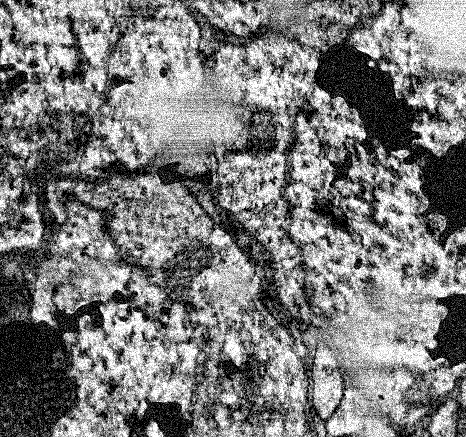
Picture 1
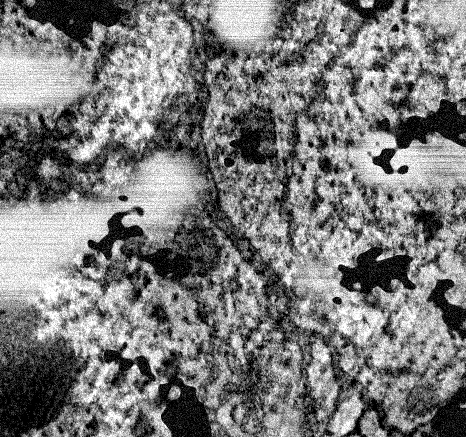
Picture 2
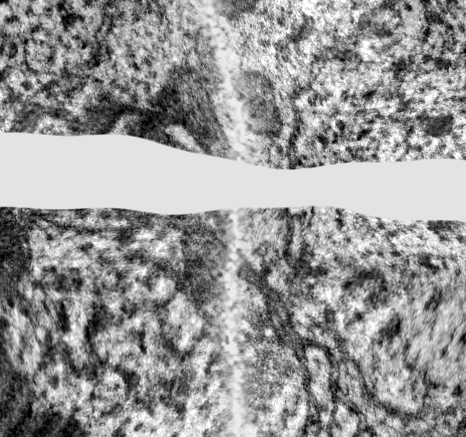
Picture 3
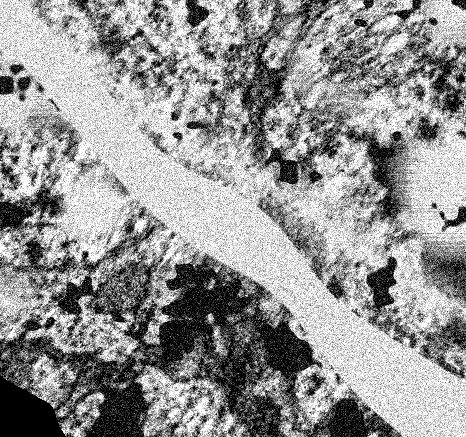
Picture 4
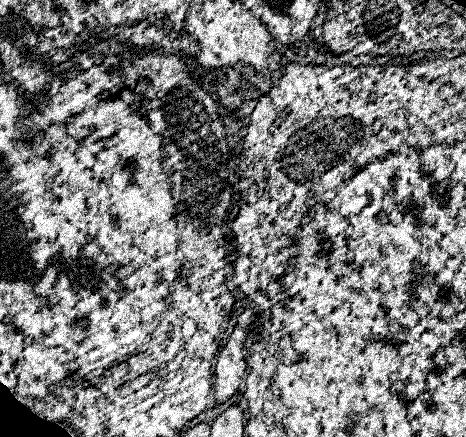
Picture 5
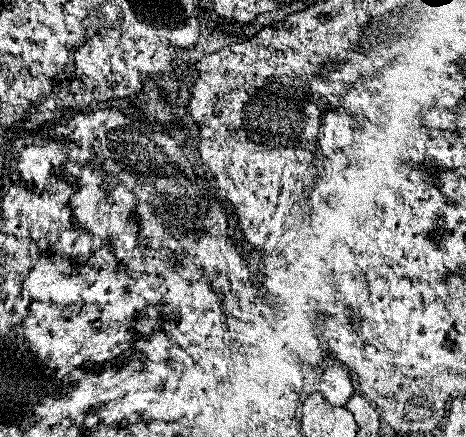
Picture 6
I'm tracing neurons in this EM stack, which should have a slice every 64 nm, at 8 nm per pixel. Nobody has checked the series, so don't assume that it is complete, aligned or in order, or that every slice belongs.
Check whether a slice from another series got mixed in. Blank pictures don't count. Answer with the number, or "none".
none

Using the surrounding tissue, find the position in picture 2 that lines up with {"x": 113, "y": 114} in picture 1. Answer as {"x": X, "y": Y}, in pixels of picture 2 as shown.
{"x": 109, "y": 112}

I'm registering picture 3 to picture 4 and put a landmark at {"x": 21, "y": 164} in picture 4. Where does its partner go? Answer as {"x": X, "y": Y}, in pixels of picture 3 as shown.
{"x": 427, "y": 92}

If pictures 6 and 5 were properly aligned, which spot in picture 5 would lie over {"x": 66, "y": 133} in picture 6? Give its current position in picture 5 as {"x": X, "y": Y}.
{"x": 140, "y": 57}

